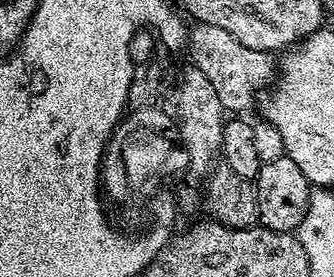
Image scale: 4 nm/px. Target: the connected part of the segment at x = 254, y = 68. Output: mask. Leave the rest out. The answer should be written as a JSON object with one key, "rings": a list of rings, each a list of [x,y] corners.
{"rings":[[[202,21],[190,24],[187,29],[188,49],[191,65],[201,71],[207,77],[208,82],[215,87],[215,93],[225,111],[247,108],[249,96],[259,92],[265,84],[268,86],[274,80],[274,58],[272,61],[269,53],[243,47],[243,43],[239,43],[235,35],[227,35],[223,27],[215,27],[211,23]]]}

